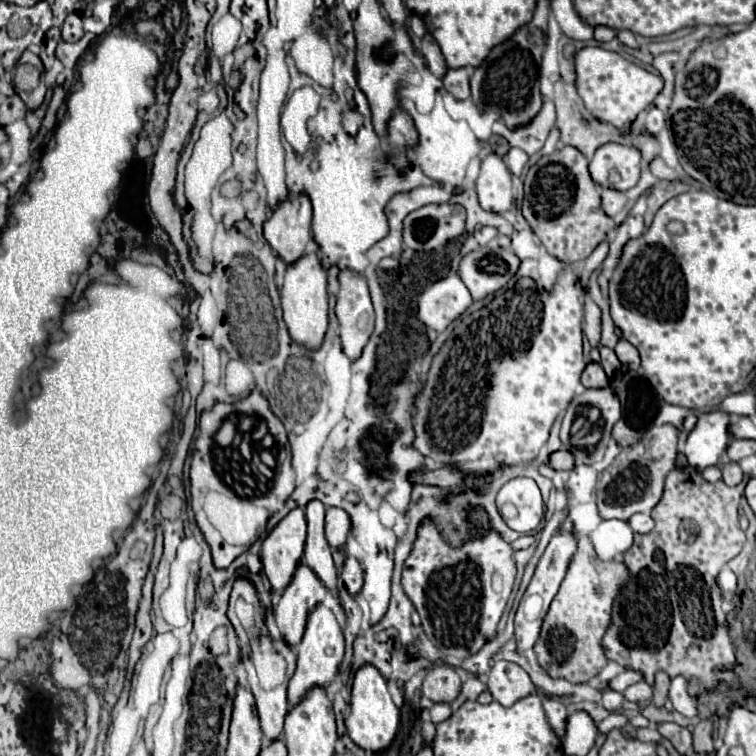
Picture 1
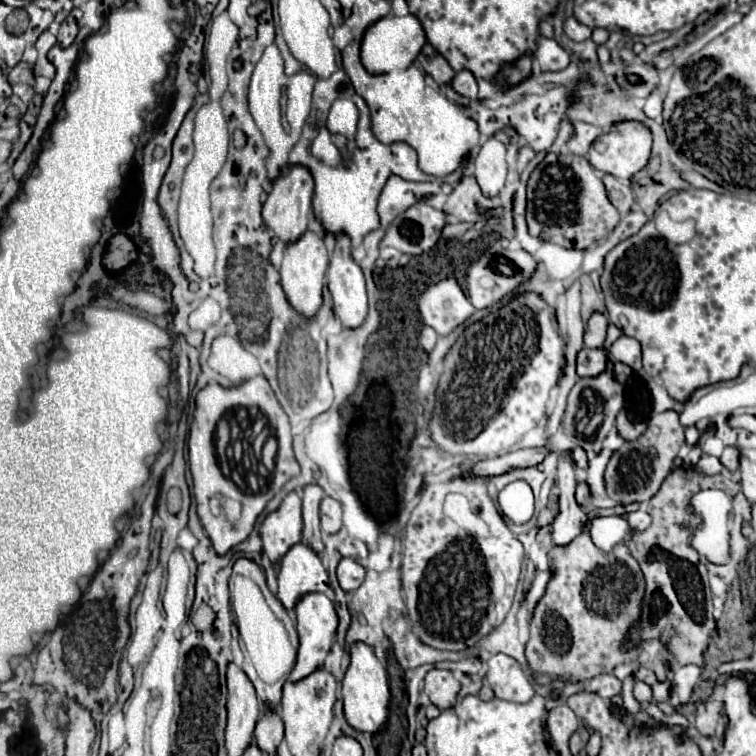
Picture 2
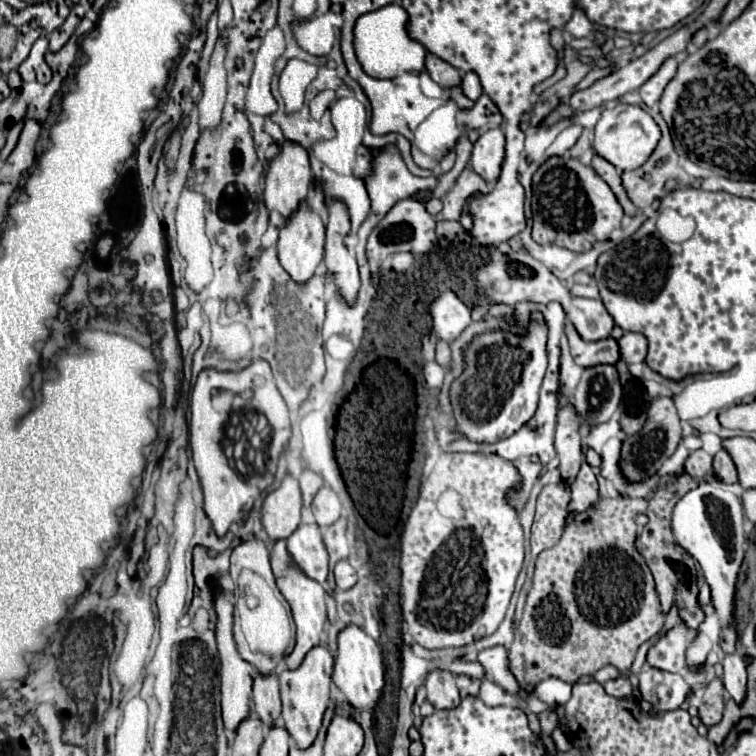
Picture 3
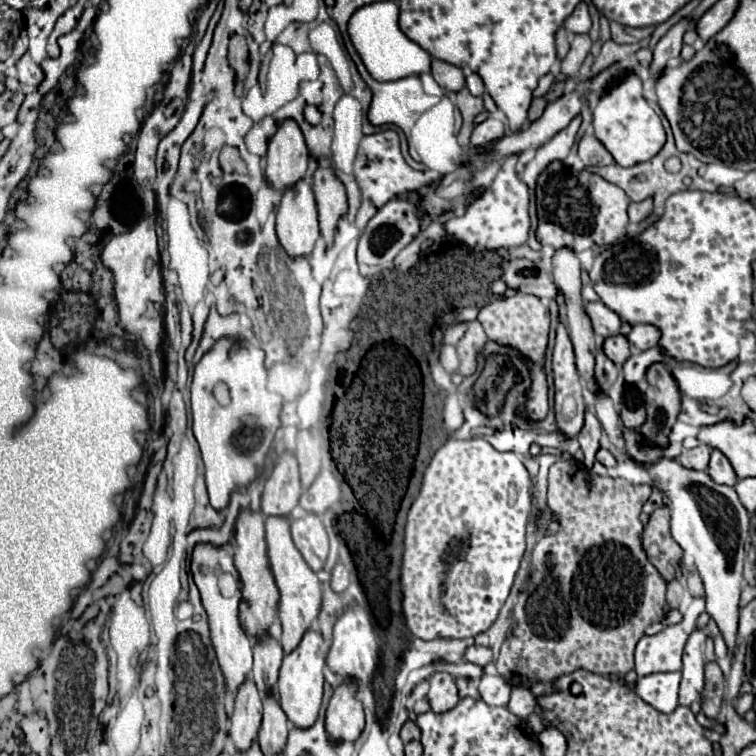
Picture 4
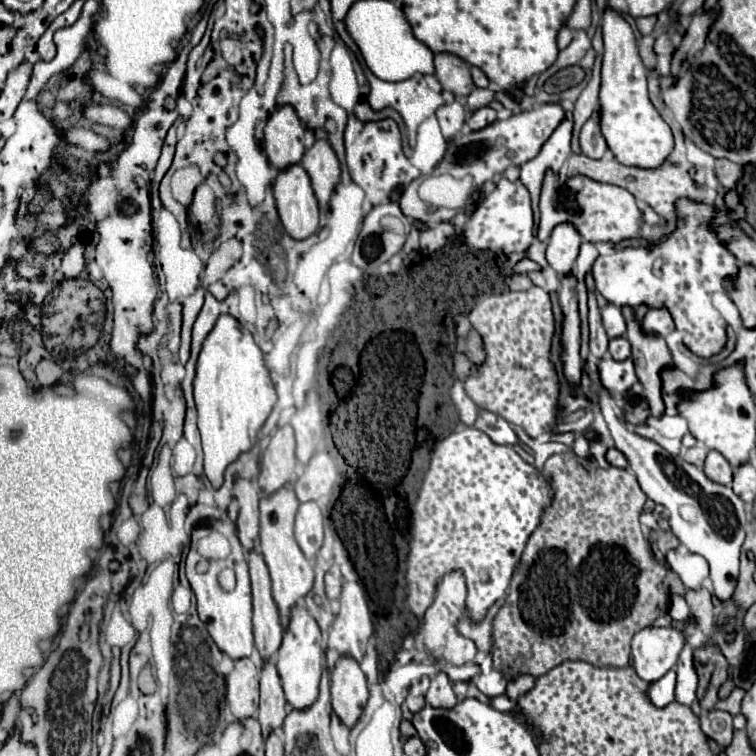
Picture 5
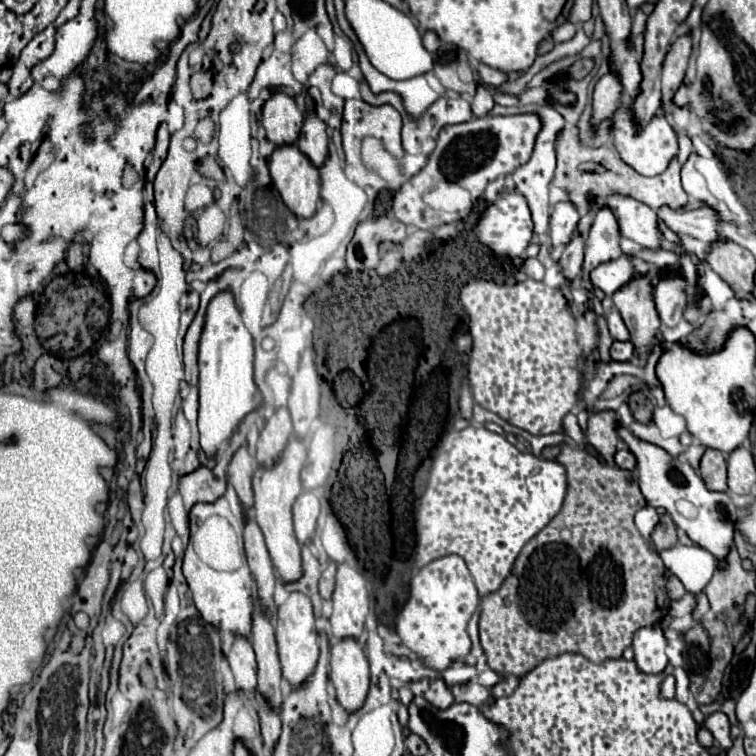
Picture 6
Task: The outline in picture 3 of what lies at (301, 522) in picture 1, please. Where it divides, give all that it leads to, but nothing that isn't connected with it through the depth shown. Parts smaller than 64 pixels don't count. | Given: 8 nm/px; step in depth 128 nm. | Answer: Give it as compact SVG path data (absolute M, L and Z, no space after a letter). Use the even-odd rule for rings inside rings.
M286 474L282 486L270 492L262 506L262 526L272 542L286 540L300 526L302 496L298 480Z

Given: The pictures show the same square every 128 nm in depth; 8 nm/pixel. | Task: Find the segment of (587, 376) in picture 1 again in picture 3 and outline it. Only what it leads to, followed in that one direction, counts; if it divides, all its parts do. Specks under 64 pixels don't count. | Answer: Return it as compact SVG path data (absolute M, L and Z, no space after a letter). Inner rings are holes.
M570 326L568 328L568 342L570 342L570 354L572 354L574 362L582 368L592 368L596 364L616 364L620 358L618 344L614 338L586 342Z

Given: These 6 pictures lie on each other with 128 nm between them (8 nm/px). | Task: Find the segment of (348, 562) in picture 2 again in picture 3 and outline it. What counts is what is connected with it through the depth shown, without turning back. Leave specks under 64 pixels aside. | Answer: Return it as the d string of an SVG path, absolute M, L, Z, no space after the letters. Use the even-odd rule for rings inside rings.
M340 560L340 562L334 566L334 576L336 576L336 586L338 586L340 590L348 590L348 588L352 588L352 586L358 582L356 570L354 570L346 560Z

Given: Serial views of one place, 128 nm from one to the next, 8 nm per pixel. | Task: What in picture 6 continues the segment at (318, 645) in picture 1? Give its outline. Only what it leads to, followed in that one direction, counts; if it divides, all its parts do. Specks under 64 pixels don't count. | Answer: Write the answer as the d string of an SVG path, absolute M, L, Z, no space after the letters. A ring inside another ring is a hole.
M296 436L290 438L280 462L276 462L272 468L260 468L254 474L252 486L254 486L254 510L252 516L256 518L256 524L260 526L268 554L272 558L272 564L276 568L276 576L280 582L290 584L298 582L302 576L302 548L294 536L292 526L292 504L296 502L296 496L300 496L300 470L306 458L306 444L296 440Z

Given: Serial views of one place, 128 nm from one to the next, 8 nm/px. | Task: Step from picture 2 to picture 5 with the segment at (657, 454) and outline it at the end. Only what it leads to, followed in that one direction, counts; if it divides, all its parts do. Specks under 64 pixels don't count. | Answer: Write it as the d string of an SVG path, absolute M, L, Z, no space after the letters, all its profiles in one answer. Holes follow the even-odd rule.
M622 308L624 318L628 320L628 340L632 344L632 360L636 364L636 374L640 384L644 386L644 396L650 406L650 414L660 418L664 414L662 400L662 378L660 374L666 368L672 368L672 356L668 352L666 342L660 336L646 336L640 330L640 324L634 320L634 312L630 308Z

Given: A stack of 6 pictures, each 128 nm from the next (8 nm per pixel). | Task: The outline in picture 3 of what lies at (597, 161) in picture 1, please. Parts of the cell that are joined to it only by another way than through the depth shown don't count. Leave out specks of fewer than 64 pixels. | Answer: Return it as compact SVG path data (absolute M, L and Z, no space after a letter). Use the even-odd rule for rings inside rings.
M620 104L620 106L612 108L612 110L606 110L602 114L602 118L598 120L592 148L594 148L594 152L598 156L608 160L612 166L626 172L626 170L640 168L650 158L650 154L654 152L658 140L660 140L660 128L658 128L658 124L652 120L652 116L648 112L644 112L638 106Z

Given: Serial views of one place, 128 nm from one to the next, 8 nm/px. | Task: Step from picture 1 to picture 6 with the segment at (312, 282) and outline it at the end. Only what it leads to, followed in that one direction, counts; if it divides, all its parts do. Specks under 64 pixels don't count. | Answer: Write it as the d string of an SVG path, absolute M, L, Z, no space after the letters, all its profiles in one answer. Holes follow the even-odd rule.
M296 144L276 148L274 154L270 156L268 168L270 168L272 182L274 182L276 190L280 192L288 210L296 218L302 218L302 220L312 218L316 214L318 204L320 204L320 174L318 174L318 168L310 164L310 160L296 148Z

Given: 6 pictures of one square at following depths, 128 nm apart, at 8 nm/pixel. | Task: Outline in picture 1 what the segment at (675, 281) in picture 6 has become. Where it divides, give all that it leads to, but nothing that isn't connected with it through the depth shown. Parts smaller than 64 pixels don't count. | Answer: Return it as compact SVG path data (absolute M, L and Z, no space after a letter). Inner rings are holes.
M620 340L620 342L616 344L614 352L616 352L618 360L620 360L624 366L628 366L628 368L632 368L632 370L638 370L638 368L640 368L640 356L638 356L638 350L636 350L630 342Z

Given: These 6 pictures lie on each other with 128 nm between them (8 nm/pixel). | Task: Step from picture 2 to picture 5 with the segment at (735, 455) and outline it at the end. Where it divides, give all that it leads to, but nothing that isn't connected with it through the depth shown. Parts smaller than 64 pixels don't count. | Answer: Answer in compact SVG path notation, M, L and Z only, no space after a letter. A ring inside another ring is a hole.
M710 450L708 456L706 456L706 464L704 464L704 472L710 480L718 482L718 484L726 484L730 486L732 484L732 476L734 476L734 470L732 466L728 464L728 460L716 452L716 450Z

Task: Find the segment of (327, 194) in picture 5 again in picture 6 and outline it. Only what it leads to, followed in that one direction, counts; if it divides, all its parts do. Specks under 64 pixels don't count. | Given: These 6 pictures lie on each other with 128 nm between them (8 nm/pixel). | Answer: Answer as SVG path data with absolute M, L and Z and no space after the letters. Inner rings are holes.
M306 96L306 108L308 108L308 120L304 122L302 134L298 138L298 148L308 156L308 160L320 168L320 164L324 164L324 160L330 154L330 140L326 134L326 124L322 120L318 120L316 114L310 112L310 98Z

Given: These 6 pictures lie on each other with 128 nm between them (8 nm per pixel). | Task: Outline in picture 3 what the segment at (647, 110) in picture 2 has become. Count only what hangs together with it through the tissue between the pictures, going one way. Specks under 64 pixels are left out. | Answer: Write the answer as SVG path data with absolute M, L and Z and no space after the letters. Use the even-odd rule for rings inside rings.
M668 58L668 60L660 66L660 70L640 88L640 96L642 96L642 100L644 100L646 106L654 106L654 104L660 100L660 96L664 94L666 84L668 84L668 82L674 78L674 74L676 74L676 66L678 66L678 60L676 60L676 58Z

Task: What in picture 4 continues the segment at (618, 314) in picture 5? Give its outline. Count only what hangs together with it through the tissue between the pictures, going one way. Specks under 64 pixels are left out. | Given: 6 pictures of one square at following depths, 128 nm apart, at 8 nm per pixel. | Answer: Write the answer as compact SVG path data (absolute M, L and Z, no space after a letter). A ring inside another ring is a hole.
M600 300L586 302L586 312L588 312L588 318L592 320L592 328L598 338L608 338L620 332L620 324L622 324L620 318L604 302Z

